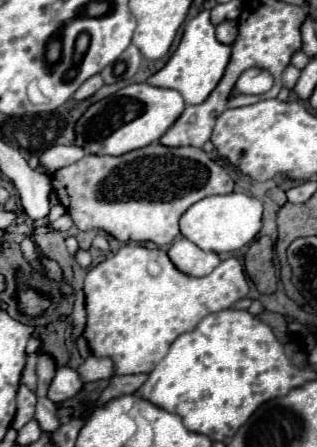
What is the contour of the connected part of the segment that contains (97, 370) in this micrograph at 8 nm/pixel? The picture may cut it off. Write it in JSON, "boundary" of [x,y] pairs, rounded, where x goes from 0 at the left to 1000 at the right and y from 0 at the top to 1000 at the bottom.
{"boundary":[[[281,799],[243,826],[256,852],[312,852],[356,839],[356,808],[344,799]]]}

